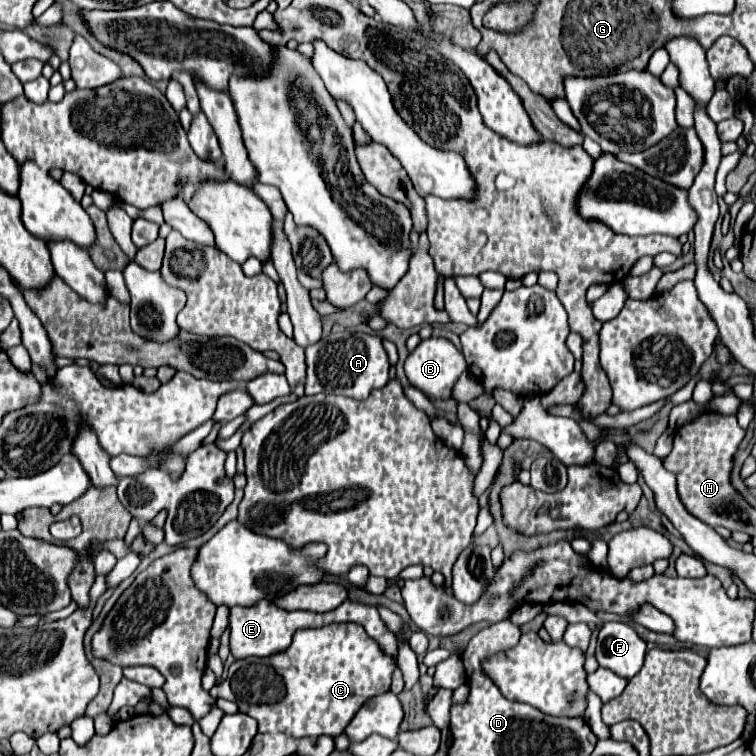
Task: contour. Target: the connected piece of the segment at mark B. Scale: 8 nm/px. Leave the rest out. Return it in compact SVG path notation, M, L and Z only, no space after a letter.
M428 338L422 340L414 352L408 354L404 362L406 376L414 388L418 388L422 394L426 394L432 400L450 400L452 388L458 382L458 378L468 370L466 360L462 352L448 340L448 338Z

